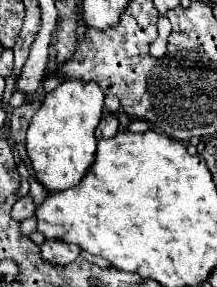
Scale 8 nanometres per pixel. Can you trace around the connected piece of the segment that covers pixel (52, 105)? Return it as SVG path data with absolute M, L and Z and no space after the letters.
M67 79L45 95L41 107L33 115L25 141L27 155L35 177L49 191L63 191L77 185L93 163L97 149L95 129L103 115L103 99L105 95L95 81L85 83L81 79Z

